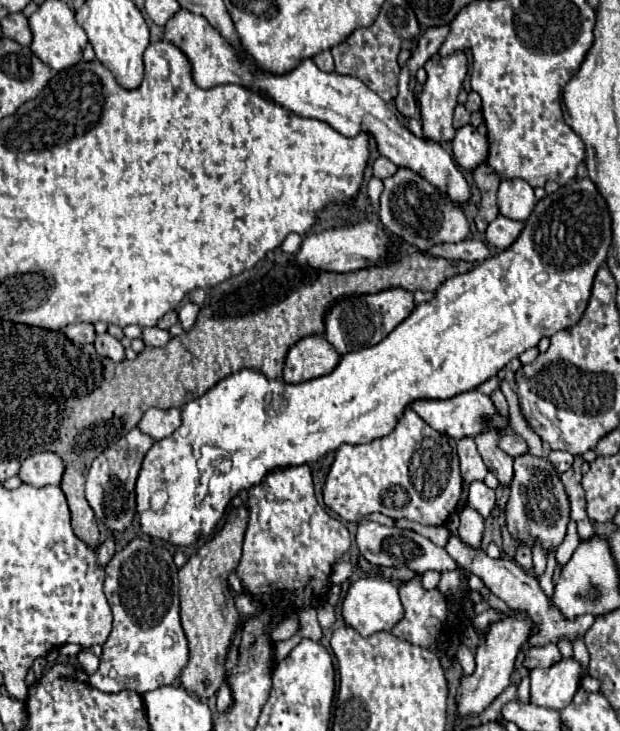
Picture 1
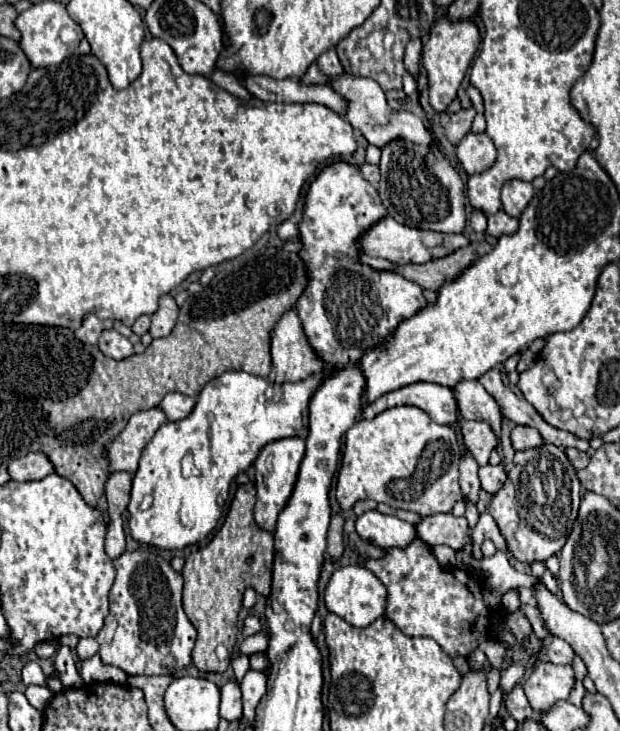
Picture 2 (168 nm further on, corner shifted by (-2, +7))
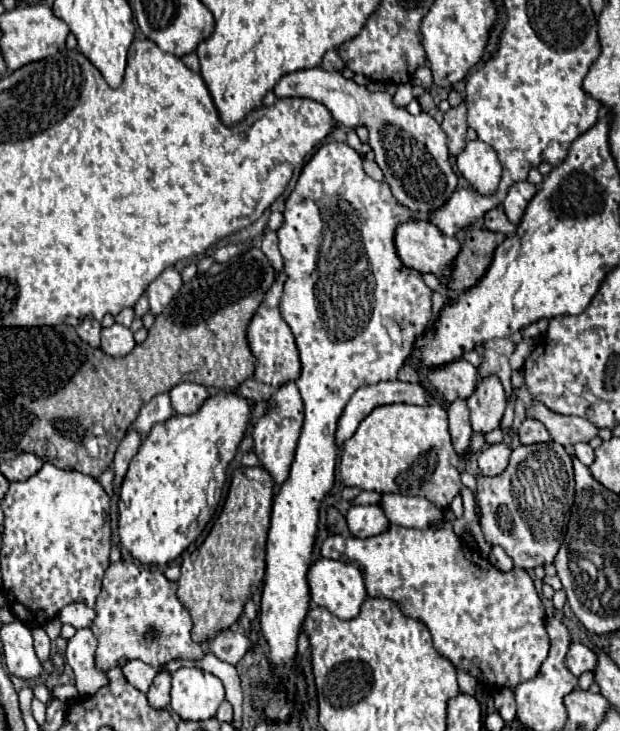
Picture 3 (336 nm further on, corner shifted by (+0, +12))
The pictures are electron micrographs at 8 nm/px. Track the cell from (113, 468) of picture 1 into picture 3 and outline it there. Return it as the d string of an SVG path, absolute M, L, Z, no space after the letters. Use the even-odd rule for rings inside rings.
M157 394L155 398L151 398L139 412L137 420L133 422L133 430L139 432L141 438L145 438L151 430L153 424L157 422L165 422L167 418L173 416L173 408L171 408L171 400L169 394Z

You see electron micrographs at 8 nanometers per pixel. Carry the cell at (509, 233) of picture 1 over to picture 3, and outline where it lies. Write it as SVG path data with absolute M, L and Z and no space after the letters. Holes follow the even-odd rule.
M497 206L497 208L493 208L491 212L485 214L485 228L491 230L491 232L501 232L505 236L511 236L517 230L515 224L509 222L509 218L505 216L501 206Z

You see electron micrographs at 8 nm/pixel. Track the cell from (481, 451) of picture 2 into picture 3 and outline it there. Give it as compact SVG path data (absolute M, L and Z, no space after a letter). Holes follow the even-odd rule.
M495 376L479 380L477 390L467 400L467 406L469 406L473 432L479 432L485 436L491 430L499 428L501 418L507 408L507 400L505 400L501 382Z

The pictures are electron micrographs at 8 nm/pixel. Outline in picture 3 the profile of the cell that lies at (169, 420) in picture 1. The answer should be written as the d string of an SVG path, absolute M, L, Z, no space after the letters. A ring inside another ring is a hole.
M183 382L183 384L177 384L175 388L171 388L169 396L171 396L171 406L173 406L175 414L195 414L199 410L199 406L205 402L205 398L209 396L209 392L201 384Z

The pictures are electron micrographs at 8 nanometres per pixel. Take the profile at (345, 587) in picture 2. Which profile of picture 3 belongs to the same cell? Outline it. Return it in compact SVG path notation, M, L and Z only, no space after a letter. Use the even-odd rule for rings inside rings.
M321 558L311 566L309 588L311 588L311 600L317 606L327 608L331 614L335 614L341 620L353 620L355 616L359 616L363 600L367 598L365 580L363 580L363 574L359 572L359 568L355 568L353 564L329 560L329 558Z

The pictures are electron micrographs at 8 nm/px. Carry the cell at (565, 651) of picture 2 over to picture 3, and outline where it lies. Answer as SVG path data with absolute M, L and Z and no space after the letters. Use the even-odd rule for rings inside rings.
M571 644L569 652L565 656L565 662L567 662L567 668L571 670L571 674L579 676L585 670L593 670L597 658L595 658L593 650L587 648L585 644Z

